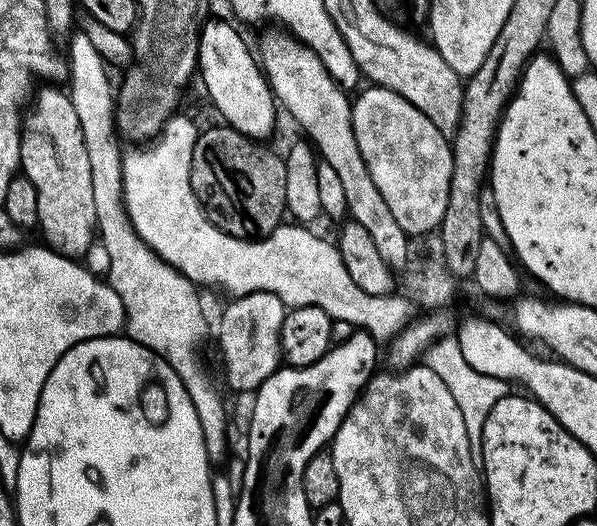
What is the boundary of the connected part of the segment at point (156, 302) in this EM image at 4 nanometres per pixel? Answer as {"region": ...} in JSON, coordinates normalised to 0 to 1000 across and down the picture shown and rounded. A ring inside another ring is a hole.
{"region":[[[134,57],[121,63],[122,78],[116,84],[112,105],[112,173],[119,202],[126,202],[126,217],[132,222],[132,240],[139,240],[139,278],[146,278],[146,300],[152,306],[152,361],[159,361],[159,407],[162,409],[162,441],[166,464],[176,470],[176,487],[183,492],[183,525],[179,538],[189,546],[193,559],[199,559],[199,574],[206,574],[209,591],[209,622],[218,646],[229,654],[241,654],[261,677],[271,677],[300,711],[300,726],[313,741],[320,757],[320,772],[327,772],[327,787],[333,795],[333,817],[340,817],[340,848],[347,848],[352,876],[363,878],[377,867],[377,850],[384,844],[384,798],[370,778],[370,760],[330,679],[330,660],[343,646],[343,593],[330,572],[332,549],[323,534],[300,515],[288,510],[278,494],[266,490],[266,483],[255,479],[233,452],[233,445],[219,430],[216,407],[209,401],[209,375],[203,371],[203,298],[204,283],[196,283],[196,251],[193,241],[193,160],[183,154],[184,131],[176,112],[159,95],[152,72]]]}

